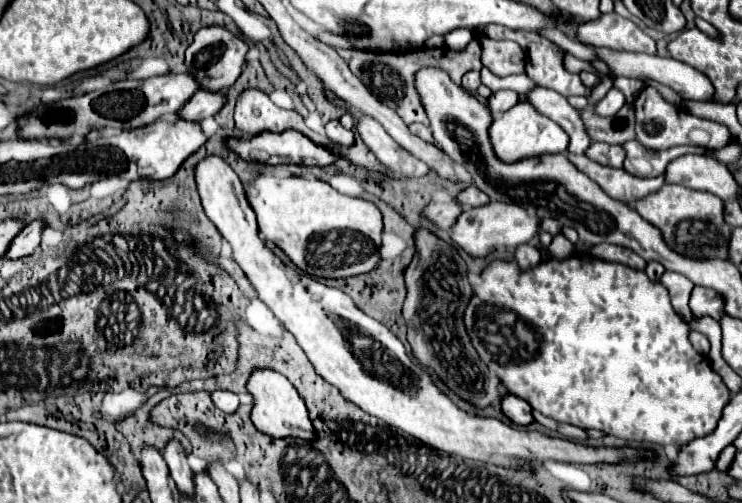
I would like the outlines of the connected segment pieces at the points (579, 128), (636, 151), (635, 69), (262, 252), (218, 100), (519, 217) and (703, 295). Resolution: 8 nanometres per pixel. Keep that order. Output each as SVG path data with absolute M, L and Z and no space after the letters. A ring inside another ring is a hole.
M533 86L527 92L527 102L539 114L557 122L571 136L571 146L569 146L571 154L583 154L587 150L591 140L585 134L579 112L567 102L565 96L559 96L555 90L549 90L549 88L543 88L543 86Z
M635 140L626 142L622 147L627 152L623 168L633 176L643 176L643 178L663 174L667 164L683 154L703 154L705 152L705 148L699 148L699 146L677 146L677 148L669 148L663 152L653 152L653 150L643 148Z
M585 44L587 48L591 48L599 60L603 60L609 70L611 70L611 76L625 76L625 78L633 78L633 80L641 80L641 82L659 82L663 86L669 86L673 88L683 100L711 100L713 96L713 86L709 82L709 78L701 72L697 72L695 68L687 66L687 64L681 64L679 60L675 58L661 58L661 56L649 56L649 54L639 54L639 52L611 52L611 48L595 48L595 46L589 46Z
M219 156L201 160L195 168L195 180L205 214L229 242L233 260L255 286L259 300L263 300L281 320L281 324L295 336L297 344L305 350L315 370L367 414L381 418L389 426L409 432L433 448L507 468L523 468L523 464L533 458L595 464L651 456L651 452L639 452L633 448L589 448L569 440L549 438L535 430L511 428L495 418L469 416L467 412L459 410L445 394L439 392L427 370L405 352L405 346L393 336L391 330L361 312L345 292L299 274L291 266L283 264L281 258L265 246L263 238L259 236L255 212L247 202L245 190L225 160Z
M197 90L191 96L191 100L187 100L187 104L183 104L183 108L177 112L177 116L187 122L201 122L203 118L209 118L217 110L221 110L223 102L225 102L225 98L221 92L211 94L205 90Z
M491 202L479 208L467 208L457 218L451 238L459 248L469 252L471 256L485 256L497 244L507 248L517 248L519 244L533 242L539 236L539 230L541 230L541 218L535 214L529 214L525 208L519 208L519 204Z
M695 286L691 292L689 306L693 316L713 316L715 320L719 320L723 312L723 296L719 296L719 292L711 288Z

